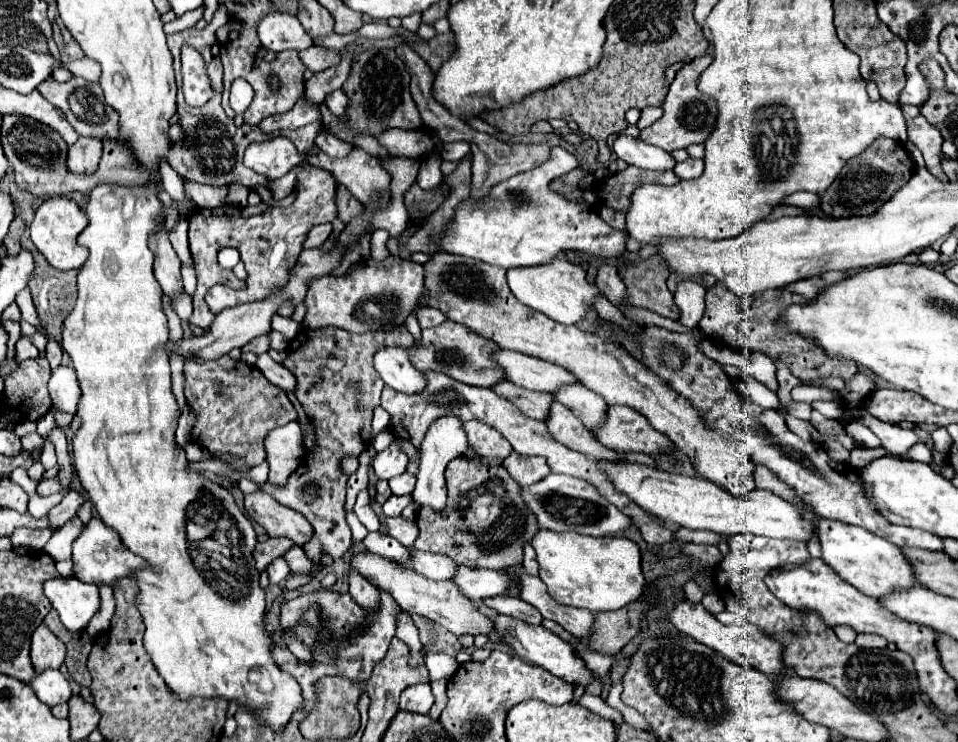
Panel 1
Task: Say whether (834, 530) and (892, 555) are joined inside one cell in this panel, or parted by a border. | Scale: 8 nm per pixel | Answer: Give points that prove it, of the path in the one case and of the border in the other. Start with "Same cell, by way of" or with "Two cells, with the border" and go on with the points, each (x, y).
Same cell, by way of (862, 549), (887, 553)

